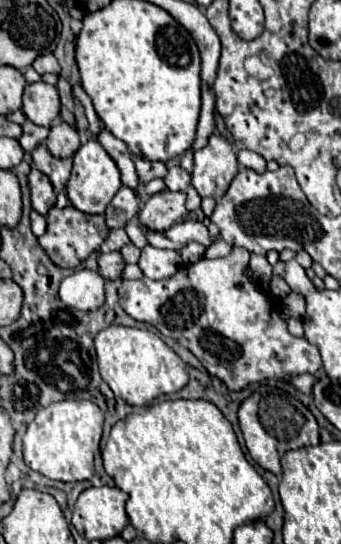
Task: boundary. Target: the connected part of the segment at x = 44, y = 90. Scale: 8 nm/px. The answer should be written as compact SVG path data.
M46 82L26 84L22 112L26 114L30 122L48 128L60 112L60 100L58 100L56 86L50 86Z

